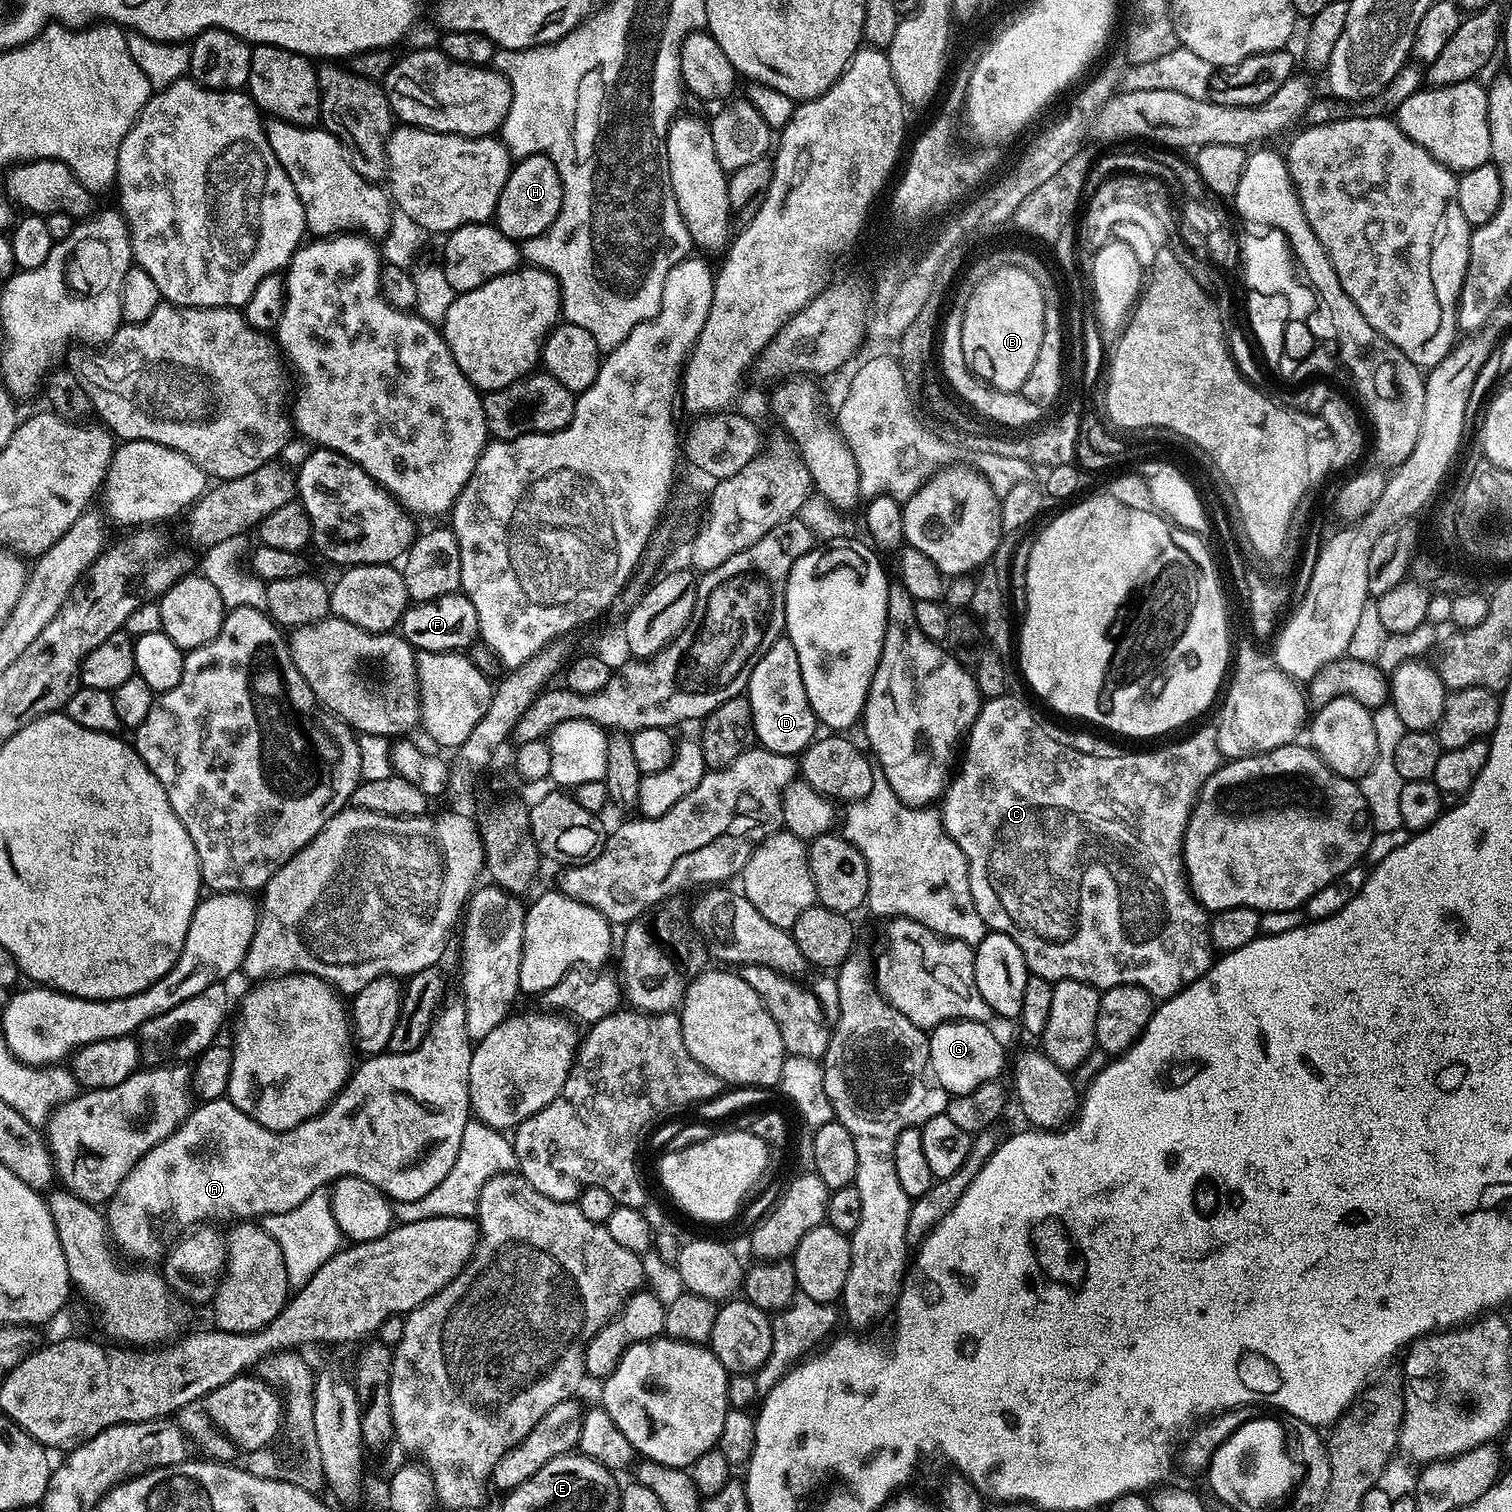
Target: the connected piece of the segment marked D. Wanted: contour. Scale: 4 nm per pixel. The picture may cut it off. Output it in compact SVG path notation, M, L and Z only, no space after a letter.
M788 639L776 640L774 646L770 646L770 650L758 658L758 666L754 666L748 679L746 695L759 747L774 754L795 757L812 743L817 735L818 721L806 698L802 666L798 666L798 650L794 650Z

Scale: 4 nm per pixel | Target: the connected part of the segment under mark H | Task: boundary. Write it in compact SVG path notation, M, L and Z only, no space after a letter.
M543 154L525 155L513 163L502 186L494 223L502 235L517 242L541 236L554 222L554 218L558 218L563 197L564 183L554 162L550 162L550 158Z

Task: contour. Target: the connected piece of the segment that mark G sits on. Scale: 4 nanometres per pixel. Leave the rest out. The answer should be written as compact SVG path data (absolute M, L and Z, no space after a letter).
M950 1020L931 1029L929 1068L936 1081L952 1096L970 1094L991 1080L1000 1080L1004 1068L1004 1048L1000 1040L988 1029L987 1023L978 1020Z

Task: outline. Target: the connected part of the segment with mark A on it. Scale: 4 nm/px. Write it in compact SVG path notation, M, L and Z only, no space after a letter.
M463 1003L450 1004L440 1010L436 1019L432 1021L430 1030L422 1038L422 1042L417 1048L409 1052L389 1051L387 1054L372 1054L364 1058L361 1064L359 1061L345 1082L344 1088L328 1107L324 1108L314 1118L304 1120L298 1126L294 1126L285 1132L275 1132L258 1122L254 1122L254 1118L242 1114L242 1110L238 1110L238 1106L234 1106L232 1101L227 1098L197 1103L189 1111L185 1120L166 1139L158 1142L158 1146L154 1146L136 1163L134 1170L130 1170L130 1174L126 1174L122 1186L118 1186L118 1190L112 1195L112 1199L107 1201L106 1223L111 1243L115 1247L117 1244L126 1255L133 1256L136 1260L157 1259L156 1261L159 1261L181 1236L205 1222L228 1219L232 1222L248 1222L253 1218L286 1214L286 1210L294 1210L294 1206L298 1206L306 1198L317 1195L323 1184L325 1186L331 1185L333 1182L341 1180L343 1176L357 1176L366 1182L370 1182L392 1202L401 1200L402 1202L412 1203L426 1197L443 1179L447 1178L451 1167L454 1166L455 1159L458 1158L459 1146L462 1144L463 1130L465 1130L470 1119L468 1079L470 1078L470 1058L474 1044L467 1036L466 1014L464 1013Z

